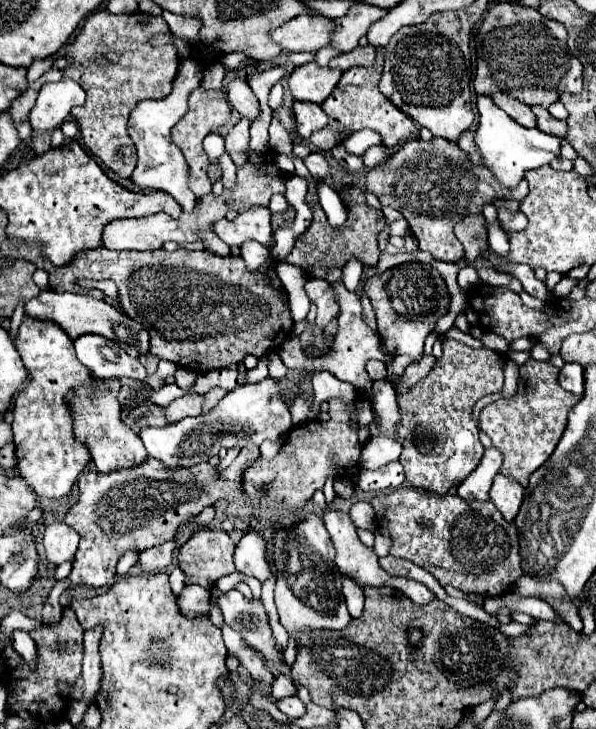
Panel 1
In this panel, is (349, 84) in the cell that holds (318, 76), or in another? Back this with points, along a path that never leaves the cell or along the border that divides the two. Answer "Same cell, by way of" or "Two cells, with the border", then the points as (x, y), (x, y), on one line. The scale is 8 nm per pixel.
Two cells, with the border (321, 105), (332, 94), (332, 91), (334, 91), (336, 85), (338, 85), (338, 83), (340, 82), (343, 72)

